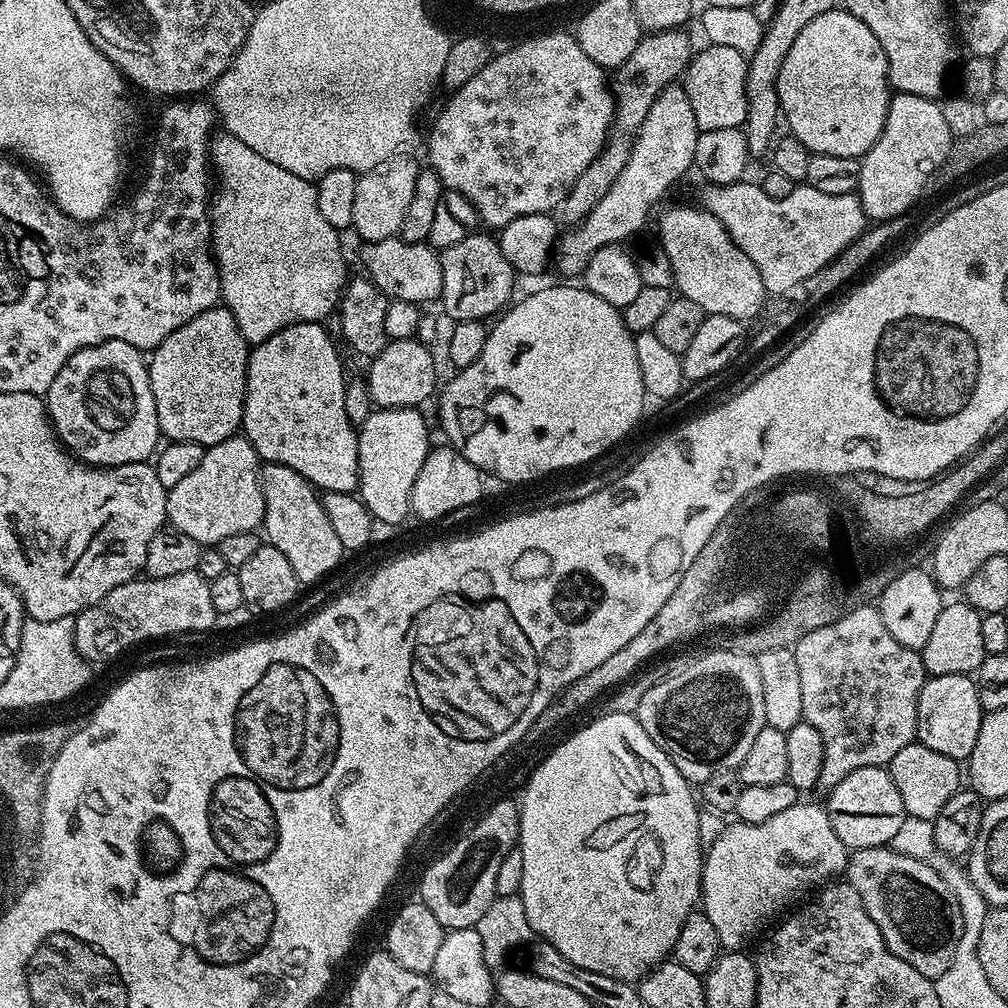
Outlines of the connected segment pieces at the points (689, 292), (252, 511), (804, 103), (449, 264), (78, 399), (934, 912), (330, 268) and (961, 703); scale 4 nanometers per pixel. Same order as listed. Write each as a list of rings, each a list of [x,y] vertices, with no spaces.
[[[703,206],[668,208],[660,216],[658,243],[666,250],[674,270],[674,288],[690,302],[698,302],[705,314],[726,314],[741,322],[757,319],[763,310],[766,293],[758,266],[738,250],[730,234]]]
[[[237,434],[204,449],[202,462],[187,478],[182,478],[178,486],[168,489],[167,523],[177,528],[182,534],[194,538],[201,546],[218,546],[222,538],[230,538],[230,534],[256,532],[264,522],[264,499],[260,485],[260,456],[247,436]]]
[[[837,6],[826,14],[818,14],[818,18],[808,23],[798,38],[794,38],[794,46],[790,46],[786,62],[782,62],[776,89],[783,123],[788,123],[787,131],[797,136],[809,152],[862,158],[874,146],[886,122],[890,99],[888,59],[870,26]]]
[[[492,234],[480,235],[462,238],[462,242],[440,252],[442,294],[439,303],[444,304],[444,312],[449,316],[449,321],[487,321],[488,316],[495,317],[503,313],[513,299],[512,287],[518,281],[517,273],[512,271],[510,262],[506,262],[506,254],[502,254],[499,239]]]
[[[117,340],[78,350],[58,370],[58,378],[46,394],[56,435],[65,448],[89,466],[143,464],[161,443],[148,366],[145,357],[140,356],[141,349]]]
[[[890,846],[857,848],[848,857],[846,882],[858,890],[858,898],[862,898],[866,914],[874,918],[874,926],[878,926],[886,946],[898,954],[902,962],[910,962],[918,974],[931,981],[948,969],[950,961],[954,959],[954,950],[958,947],[958,938],[962,938],[962,910],[946,882],[942,882],[931,866],[926,862],[918,862],[918,858],[906,858],[906,854],[898,854]]]
[[[223,130],[217,131],[210,140],[210,164],[214,169],[214,176],[220,179],[220,189],[215,189],[210,201],[210,215],[212,217],[212,250],[216,257],[216,269],[220,272],[220,298],[223,307],[234,314],[234,322],[238,322],[238,330],[242,330],[245,340],[249,345],[255,346],[266,342],[278,330],[291,324],[315,324],[327,321],[327,316],[337,311],[340,303],[340,293],[344,290],[346,275],[344,276],[344,252],[340,249],[341,233],[318,210],[318,194],[313,181],[298,178],[298,174],[290,174],[290,170],[282,170],[282,166],[274,166],[274,162],[262,158],[262,154],[250,150],[246,142],[234,138],[234,134]]]
[[[946,674],[925,679],[916,705],[918,706],[916,740],[930,746],[930,750],[938,750],[938,754],[946,754],[946,758],[954,758],[961,762],[967,761],[974,750],[974,742],[978,742],[978,730],[982,719],[975,679],[972,676],[959,676],[958,674]]]

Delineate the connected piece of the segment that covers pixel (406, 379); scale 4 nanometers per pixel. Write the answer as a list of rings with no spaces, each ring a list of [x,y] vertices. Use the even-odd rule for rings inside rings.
[[[389,340],[382,354],[371,357],[366,383],[376,408],[420,408],[437,391],[433,349],[421,340]]]

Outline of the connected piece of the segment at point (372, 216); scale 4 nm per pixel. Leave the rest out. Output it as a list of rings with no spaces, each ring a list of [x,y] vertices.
[[[397,154],[380,163],[371,171],[363,173],[356,181],[354,196],[354,218],[352,228],[362,238],[361,241],[384,241],[399,233],[402,220],[409,209],[414,194],[414,184],[420,166],[412,159]]]

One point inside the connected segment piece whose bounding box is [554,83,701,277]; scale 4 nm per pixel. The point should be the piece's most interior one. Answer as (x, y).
(662, 150)

